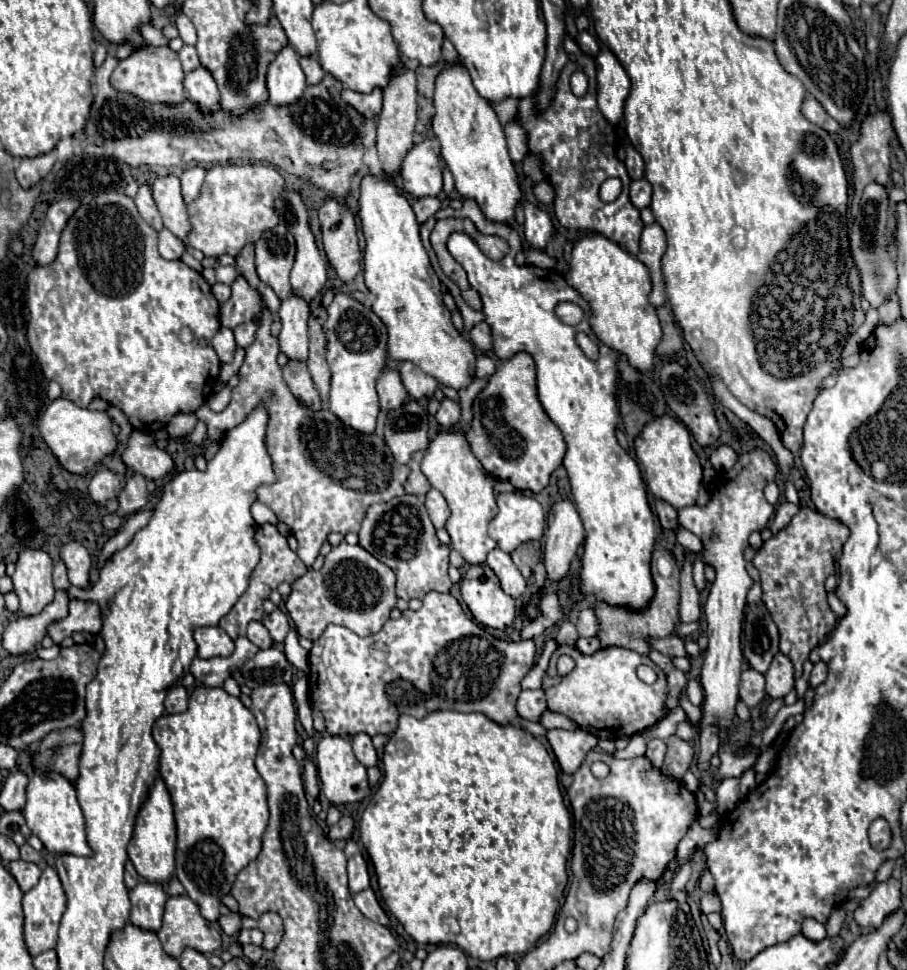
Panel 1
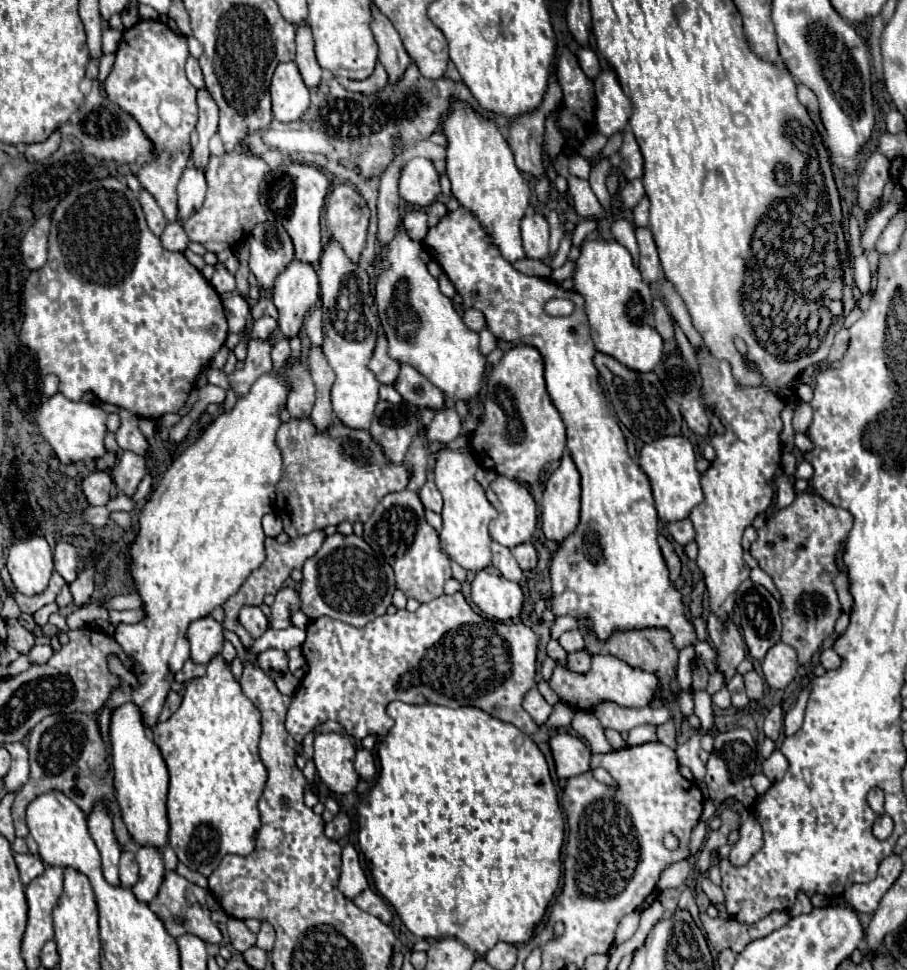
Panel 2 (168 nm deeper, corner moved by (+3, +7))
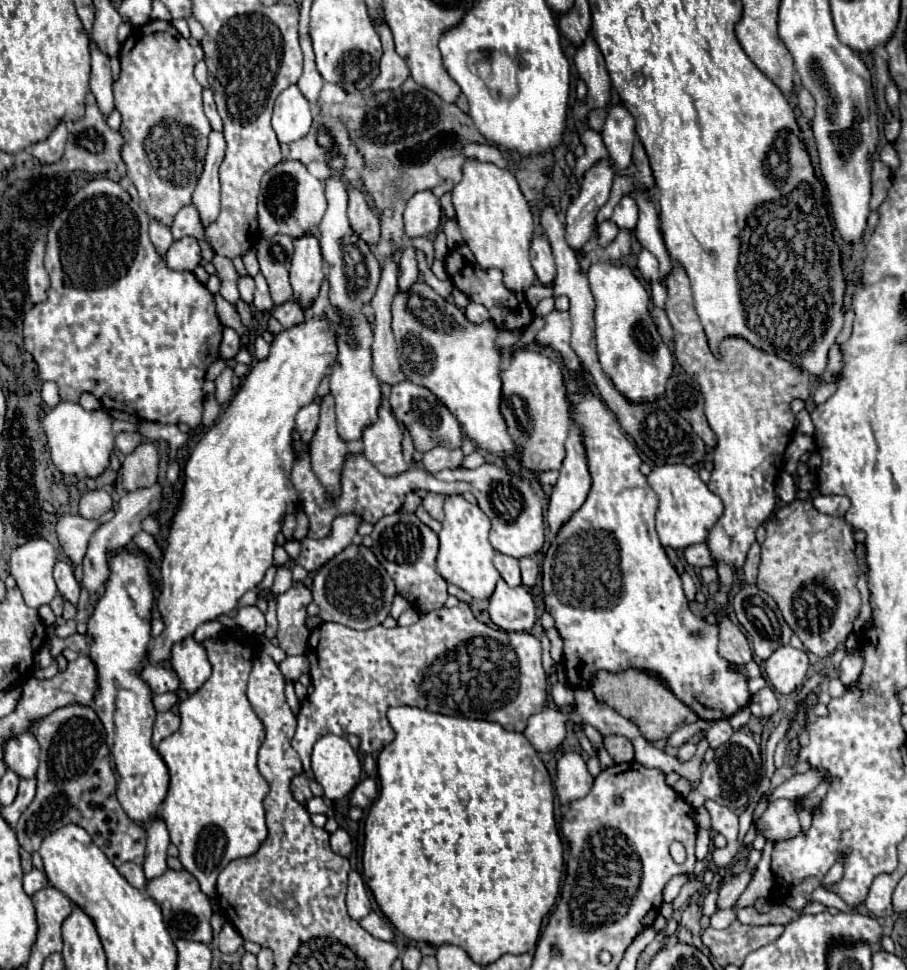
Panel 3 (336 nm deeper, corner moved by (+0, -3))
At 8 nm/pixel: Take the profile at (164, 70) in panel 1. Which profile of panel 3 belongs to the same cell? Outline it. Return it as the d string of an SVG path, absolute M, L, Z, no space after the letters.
M149 21L143 27L135 27L127 41L121 45L121 77L113 83L115 109L121 113L121 129L125 143L121 149L123 161L127 165L127 175L139 191L139 207L155 221L165 227L177 211L191 203L191 195L201 177L211 125L203 113L203 87L193 77L193 67L203 59L201 47L191 47L185 37L169 21Z

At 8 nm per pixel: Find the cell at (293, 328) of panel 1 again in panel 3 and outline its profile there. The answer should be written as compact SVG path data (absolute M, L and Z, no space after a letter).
M305 233L293 239L295 255L291 259L291 287L293 297L299 295L303 299L303 307L313 303L317 297L321 281L323 281L323 257L319 239L313 233Z

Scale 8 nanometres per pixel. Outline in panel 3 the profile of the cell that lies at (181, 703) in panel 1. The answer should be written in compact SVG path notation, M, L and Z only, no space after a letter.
M173 711L157 713L157 721L153 727L153 745L157 747L161 739L173 735L177 729L179 729L179 717Z

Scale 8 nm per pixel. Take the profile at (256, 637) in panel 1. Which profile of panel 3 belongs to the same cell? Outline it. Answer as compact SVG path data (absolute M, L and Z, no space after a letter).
M255 605L239 607L239 613L234 618L222 615L216 620L228 628L241 625L251 635L263 635L263 631L265 631L265 617L263 617L263 613Z

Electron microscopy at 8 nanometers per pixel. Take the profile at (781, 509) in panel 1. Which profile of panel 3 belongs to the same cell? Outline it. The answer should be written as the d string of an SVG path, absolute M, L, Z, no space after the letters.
M781 473L779 479L777 479L777 485L775 485L775 495L783 501L783 503L791 503L795 499L795 481L789 473Z

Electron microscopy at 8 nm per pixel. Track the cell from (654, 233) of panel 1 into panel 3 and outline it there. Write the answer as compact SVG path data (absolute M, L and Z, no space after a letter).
M643 249L643 251L639 253L637 269L639 269L641 277L643 277L647 283L659 281L659 263L657 263L657 257L655 257L653 253L649 253L647 249Z

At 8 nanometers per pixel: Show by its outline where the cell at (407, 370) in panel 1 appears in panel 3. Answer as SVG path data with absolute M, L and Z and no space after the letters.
M403 381L393 385L393 391L389 395L389 405L393 409L393 415L399 423L405 425L405 429L411 433L415 449L421 453L427 453L435 447L447 447L447 449L459 449L463 443L461 425L451 415L451 411L427 389L421 385L415 385L411 381Z

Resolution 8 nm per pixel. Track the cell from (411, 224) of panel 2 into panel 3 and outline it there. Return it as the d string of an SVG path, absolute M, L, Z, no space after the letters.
M407 247L399 261L399 291L409 291L411 285L417 281L417 277L419 277L419 269L415 259L415 249Z

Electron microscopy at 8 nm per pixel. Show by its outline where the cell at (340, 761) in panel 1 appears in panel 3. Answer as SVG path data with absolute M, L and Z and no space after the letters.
M327 733L311 753L311 769L317 783L323 787L325 797L339 801L345 799L361 779L361 763L345 737Z

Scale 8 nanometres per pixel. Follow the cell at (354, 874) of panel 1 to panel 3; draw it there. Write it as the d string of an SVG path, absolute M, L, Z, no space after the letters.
M357 871L349 873L349 889L347 889L347 909L351 919L361 921L371 911L371 899L367 895L367 887Z

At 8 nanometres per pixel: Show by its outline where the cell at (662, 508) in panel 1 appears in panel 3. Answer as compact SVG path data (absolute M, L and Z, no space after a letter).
M705 543L695 545L695 547L687 547L687 551L683 551L683 555L685 555L685 559L687 559L689 565L699 567L699 569L715 565L715 561L711 557L711 551L709 551L709 547Z

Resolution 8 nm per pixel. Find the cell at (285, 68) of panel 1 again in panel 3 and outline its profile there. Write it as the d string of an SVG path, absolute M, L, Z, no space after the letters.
M297 85L287 87L273 109L273 131L277 133L279 143L293 143L303 139L313 123L313 115L307 99L303 99Z

